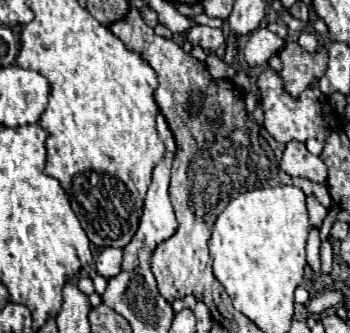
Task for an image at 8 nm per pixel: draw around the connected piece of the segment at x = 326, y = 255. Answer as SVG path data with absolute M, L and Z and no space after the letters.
M324 239L322 245L320 245L320 261L322 261L322 273L324 273L324 275L330 273L330 269L332 269L332 259L334 259L334 253L332 253L330 239Z

